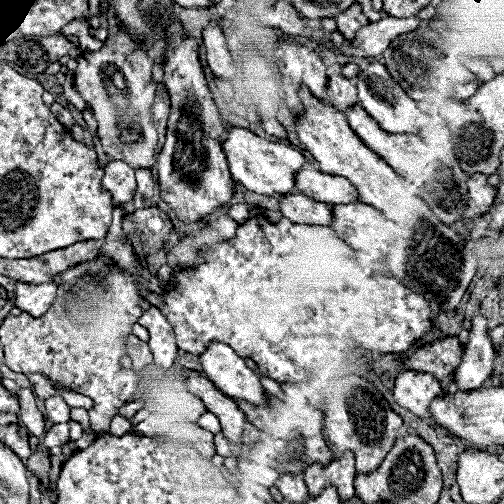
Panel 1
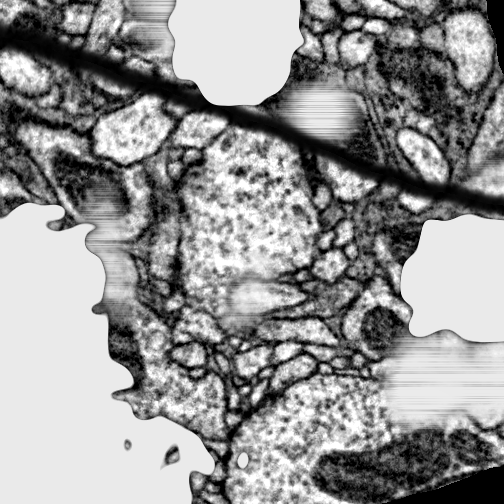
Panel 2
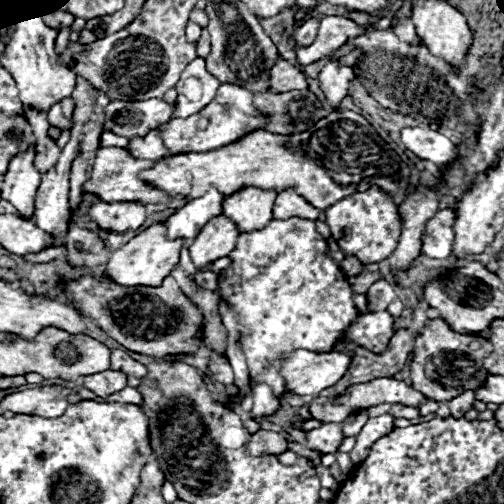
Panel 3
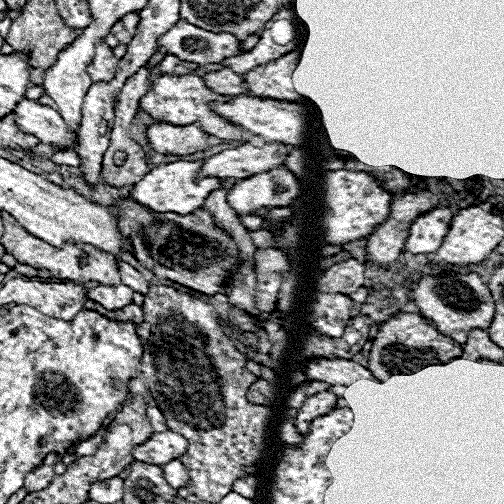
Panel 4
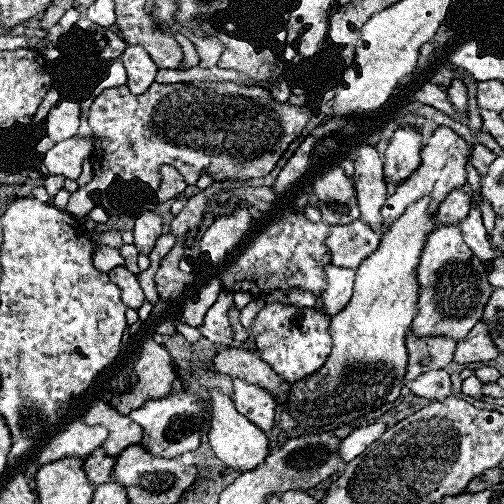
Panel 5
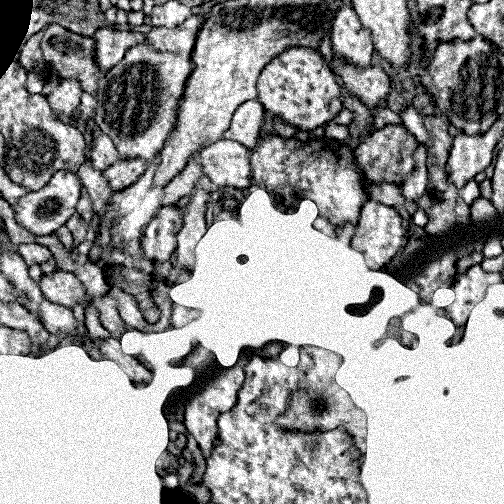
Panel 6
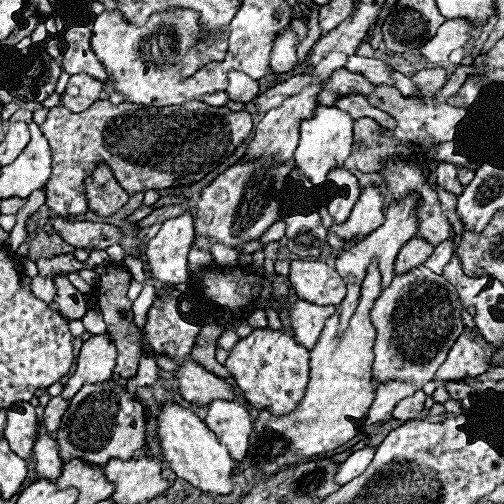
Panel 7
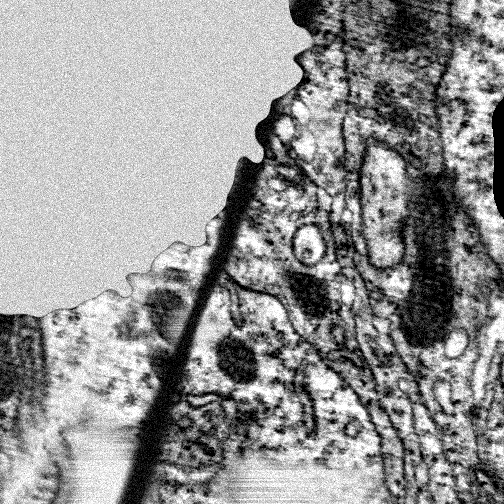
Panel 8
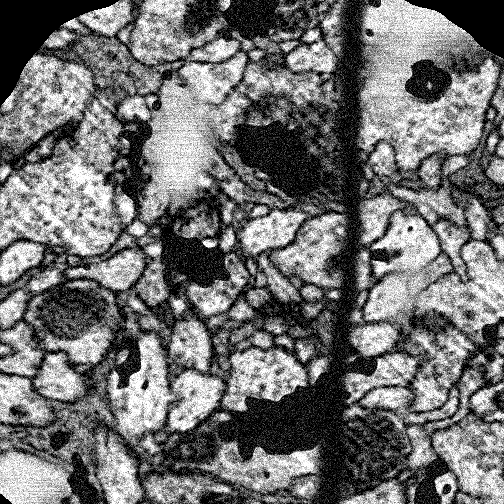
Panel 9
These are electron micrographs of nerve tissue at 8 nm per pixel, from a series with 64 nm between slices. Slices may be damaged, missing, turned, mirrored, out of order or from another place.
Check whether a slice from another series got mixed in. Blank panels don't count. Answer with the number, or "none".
8

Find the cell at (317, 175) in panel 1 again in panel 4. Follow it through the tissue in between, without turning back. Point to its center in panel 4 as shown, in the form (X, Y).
(240, 162)

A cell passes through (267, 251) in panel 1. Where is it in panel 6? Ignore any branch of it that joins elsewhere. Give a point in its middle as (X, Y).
(319, 175)

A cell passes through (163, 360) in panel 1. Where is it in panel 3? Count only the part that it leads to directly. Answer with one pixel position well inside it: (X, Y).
(266, 405)

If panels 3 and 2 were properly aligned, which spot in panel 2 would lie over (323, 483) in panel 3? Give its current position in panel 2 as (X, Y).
(228, 410)

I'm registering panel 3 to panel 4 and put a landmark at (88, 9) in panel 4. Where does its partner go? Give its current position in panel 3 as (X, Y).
(21, 108)

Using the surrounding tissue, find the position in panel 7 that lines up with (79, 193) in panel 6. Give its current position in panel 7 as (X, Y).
(457, 218)

